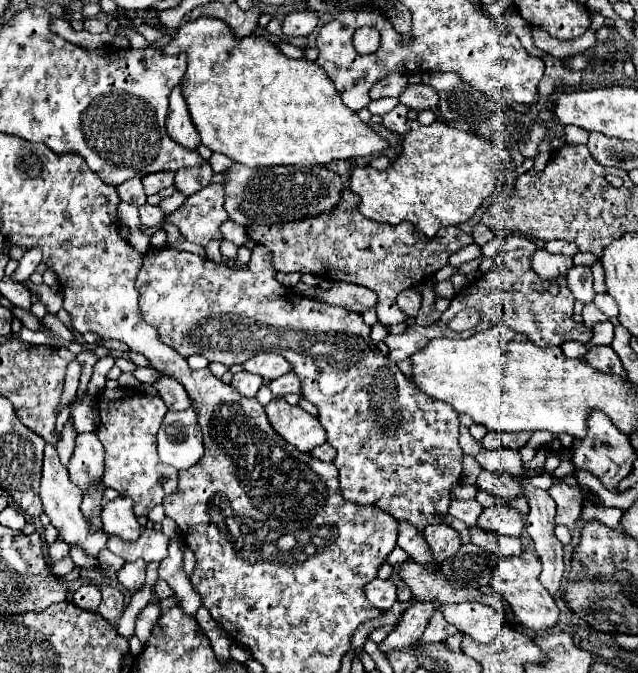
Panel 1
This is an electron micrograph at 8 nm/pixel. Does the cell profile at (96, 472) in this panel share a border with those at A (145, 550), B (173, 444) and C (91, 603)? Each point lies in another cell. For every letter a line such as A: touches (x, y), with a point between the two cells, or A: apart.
A: apart
B: apart
C: apart

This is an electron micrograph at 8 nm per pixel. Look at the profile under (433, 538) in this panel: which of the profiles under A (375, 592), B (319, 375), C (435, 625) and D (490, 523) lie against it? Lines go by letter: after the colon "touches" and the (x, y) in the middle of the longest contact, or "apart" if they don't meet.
A: apart
B: touches (429, 525)
C: apart
D: apart

